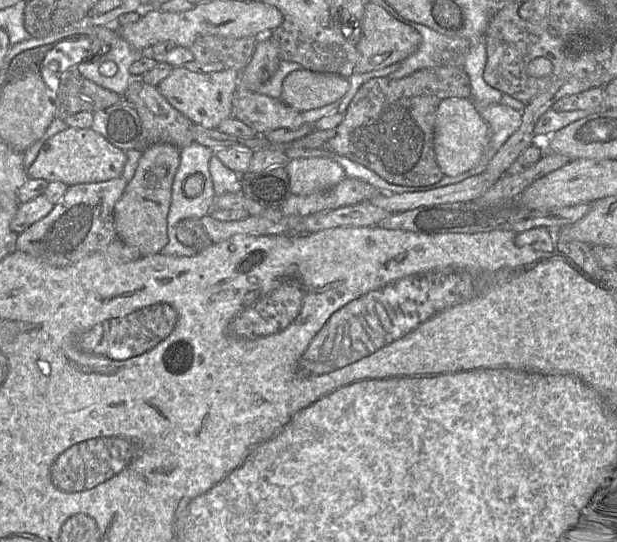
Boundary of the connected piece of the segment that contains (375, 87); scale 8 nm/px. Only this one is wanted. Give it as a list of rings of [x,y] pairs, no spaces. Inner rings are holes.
[[[461,66],[423,68],[401,79],[375,77],[359,88],[337,127],[315,129],[291,144],[345,156],[395,185],[432,185],[445,176],[434,150],[437,108],[444,99],[470,96],[470,79]]]

